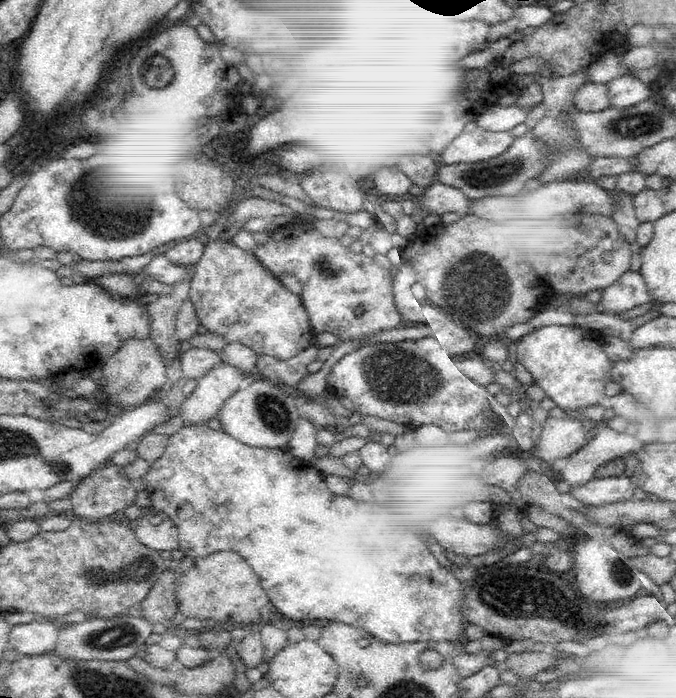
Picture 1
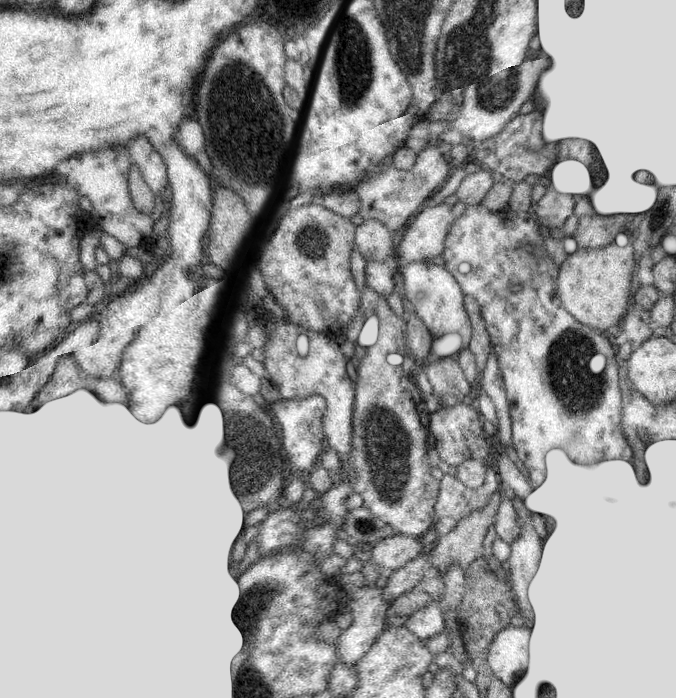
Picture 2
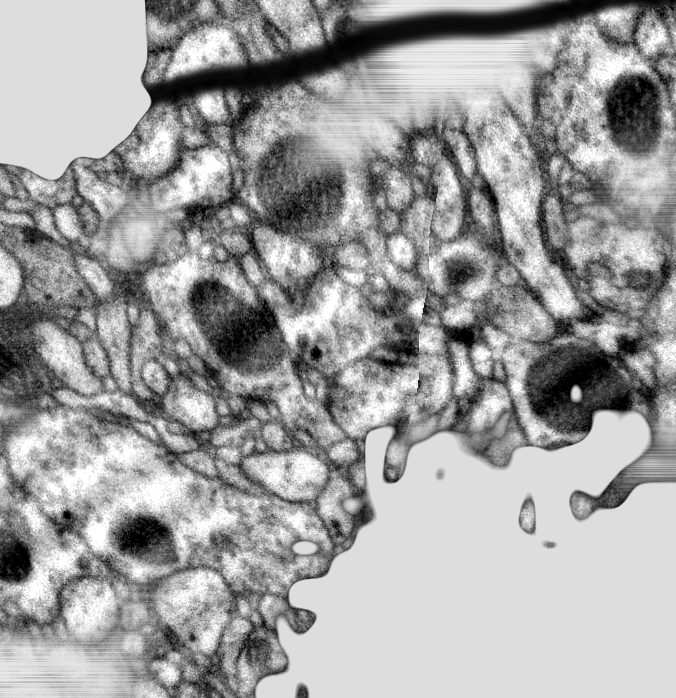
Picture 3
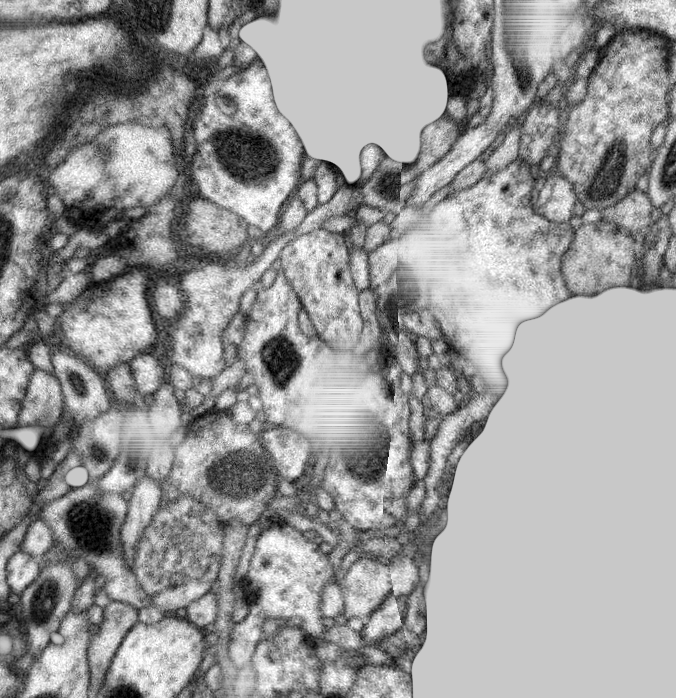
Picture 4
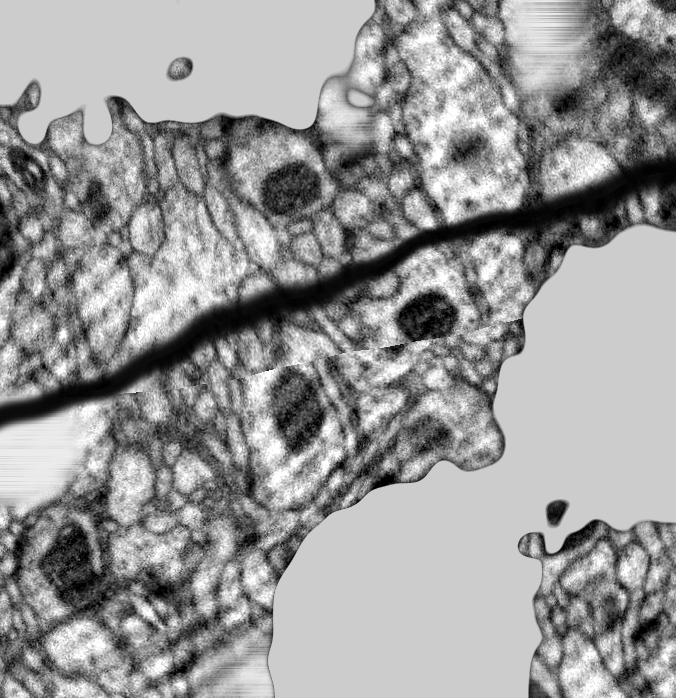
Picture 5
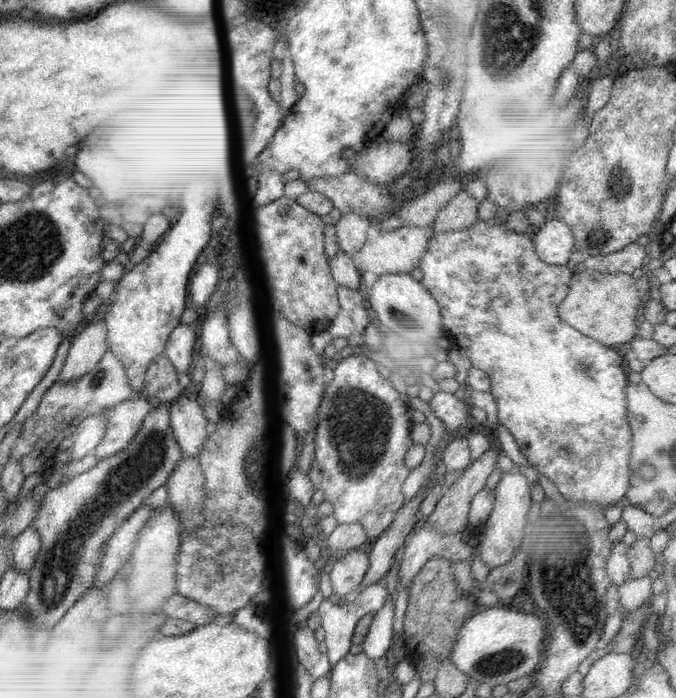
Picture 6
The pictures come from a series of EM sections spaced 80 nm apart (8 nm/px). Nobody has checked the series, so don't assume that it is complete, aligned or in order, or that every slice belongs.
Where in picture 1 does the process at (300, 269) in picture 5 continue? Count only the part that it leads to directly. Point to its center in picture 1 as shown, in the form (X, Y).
(212, 391)

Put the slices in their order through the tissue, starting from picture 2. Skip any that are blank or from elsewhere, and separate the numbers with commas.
2, 3, 6, 1, 4, 5

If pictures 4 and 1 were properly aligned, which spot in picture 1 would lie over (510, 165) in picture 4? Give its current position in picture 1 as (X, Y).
(137, 476)

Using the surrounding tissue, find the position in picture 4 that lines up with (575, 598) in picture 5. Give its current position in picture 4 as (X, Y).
(75, 597)

